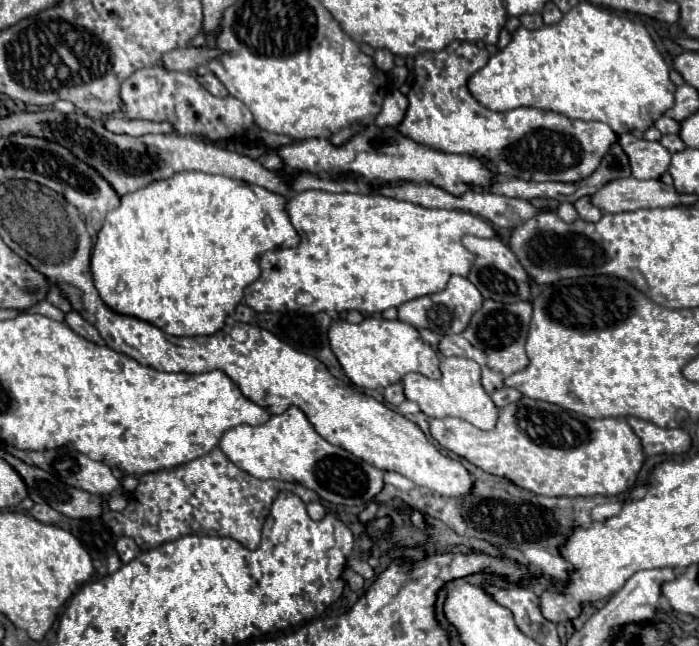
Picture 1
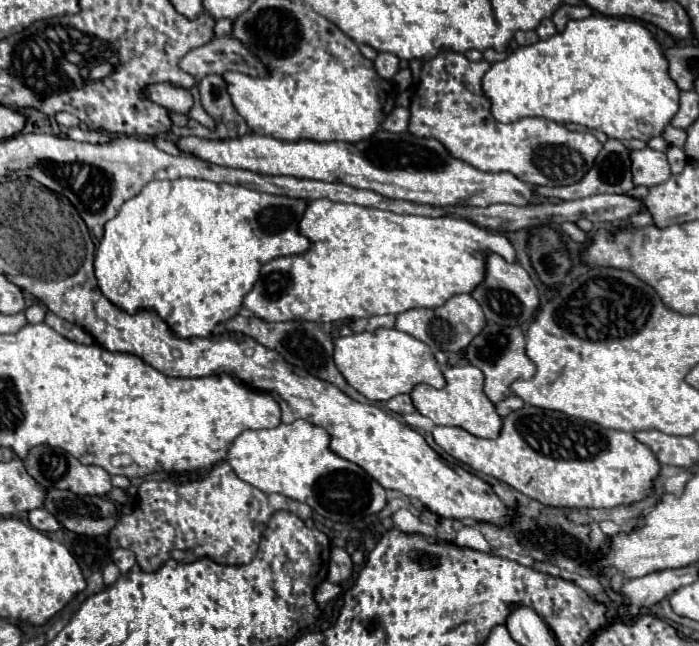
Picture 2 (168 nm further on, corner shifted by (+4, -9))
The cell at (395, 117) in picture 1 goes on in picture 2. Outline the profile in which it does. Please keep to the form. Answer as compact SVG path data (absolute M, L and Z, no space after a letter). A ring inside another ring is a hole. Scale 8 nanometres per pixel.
M396 107L382 123L382 127L390 133L404 133L408 129L408 119L410 119L410 111L406 107Z

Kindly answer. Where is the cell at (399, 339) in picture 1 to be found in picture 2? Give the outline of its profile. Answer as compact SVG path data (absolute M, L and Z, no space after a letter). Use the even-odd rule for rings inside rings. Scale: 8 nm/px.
M376 329L372 333L354 333L334 341L334 363L358 393L370 401L388 401L394 395L410 393L412 387L426 383L436 389L444 387L444 377L428 345L398 329Z

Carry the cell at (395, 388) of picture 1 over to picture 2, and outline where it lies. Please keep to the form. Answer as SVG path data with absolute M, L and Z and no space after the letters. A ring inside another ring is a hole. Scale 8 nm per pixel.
M396 395L396 397L388 399L388 401L386 401L386 407L388 407L390 411L394 411L394 413L400 413L400 415L414 411L414 405L412 405L412 401L410 401L408 395Z

